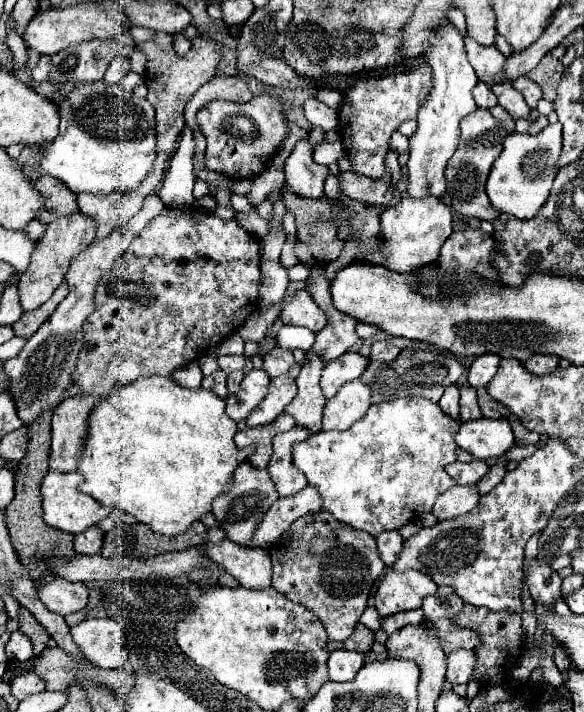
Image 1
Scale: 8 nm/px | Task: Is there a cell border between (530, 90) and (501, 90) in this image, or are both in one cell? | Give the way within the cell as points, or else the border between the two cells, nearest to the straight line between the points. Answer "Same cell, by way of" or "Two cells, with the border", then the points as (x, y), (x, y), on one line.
Two cells, with the border (511, 81), (512, 86), (518, 92), (522, 93), (522, 96), (524, 97), (526, 104), (528, 104), (528, 106), (531, 109)

